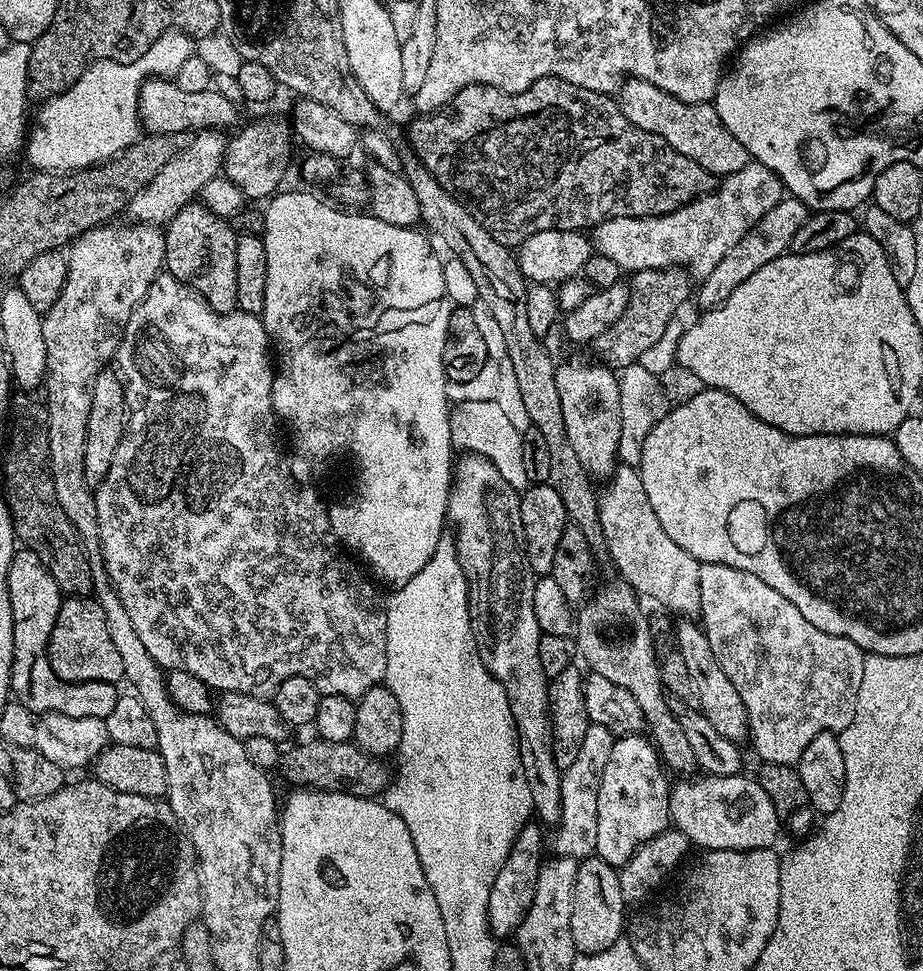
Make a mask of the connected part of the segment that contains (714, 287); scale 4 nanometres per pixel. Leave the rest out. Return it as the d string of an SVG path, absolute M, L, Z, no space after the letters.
M785 195L784 199L778 202L778 206L774 206L774 210L767 212L750 230L746 230L746 234L742 234L741 240L722 257L722 262L718 262L714 270L710 270L708 277L699 281L700 289L697 292L695 289L694 292L696 304L707 310L726 302L726 298L730 298L730 294L734 294L734 290L738 290L738 286L742 286L742 282L750 278L750 274L762 270L766 262L774 262L774 258L785 255L791 249L794 234L802 230L809 215L810 210L802 201L795 196Z

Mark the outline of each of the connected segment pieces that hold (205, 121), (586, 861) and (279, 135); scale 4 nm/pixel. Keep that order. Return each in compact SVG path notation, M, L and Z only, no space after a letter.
M172 78L145 80L140 88L139 106L143 131L154 136L175 136L205 128L228 130L228 127L235 122L238 112L238 106L230 102L230 98L226 98L221 92L212 88L197 92L182 90L182 86L178 86Z
M595 854L583 857L576 865L574 906L570 906L570 938L574 938L579 955L602 954L625 935L624 907L619 871Z
M256 120L246 125L236 137L233 135L229 139L228 149L224 152L222 175L234 182L234 186L238 186L240 193L249 201L267 201L283 185L280 183L288 172L292 140L294 144L293 129L285 120Z

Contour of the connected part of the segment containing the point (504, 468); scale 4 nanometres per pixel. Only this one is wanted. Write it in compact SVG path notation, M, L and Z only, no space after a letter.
M499 399L453 403L448 414L452 443L461 453L484 456L491 460L512 488L523 490L528 487L530 481L522 467L522 432L519 427L516 429L515 422L508 417L507 410L500 403Z

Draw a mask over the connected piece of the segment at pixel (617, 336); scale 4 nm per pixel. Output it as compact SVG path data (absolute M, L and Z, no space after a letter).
M682 268L633 272L630 280L632 282L627 285L628 305L625 312L590 344L590 348L596 351L595 359L613 370L621 370L639 362L642 354L646 354L646 350L650 350L650 346L654 346L654 342L662 338L666 326L670 325L670 318L674 318L674 310L690 298L690 277Z

